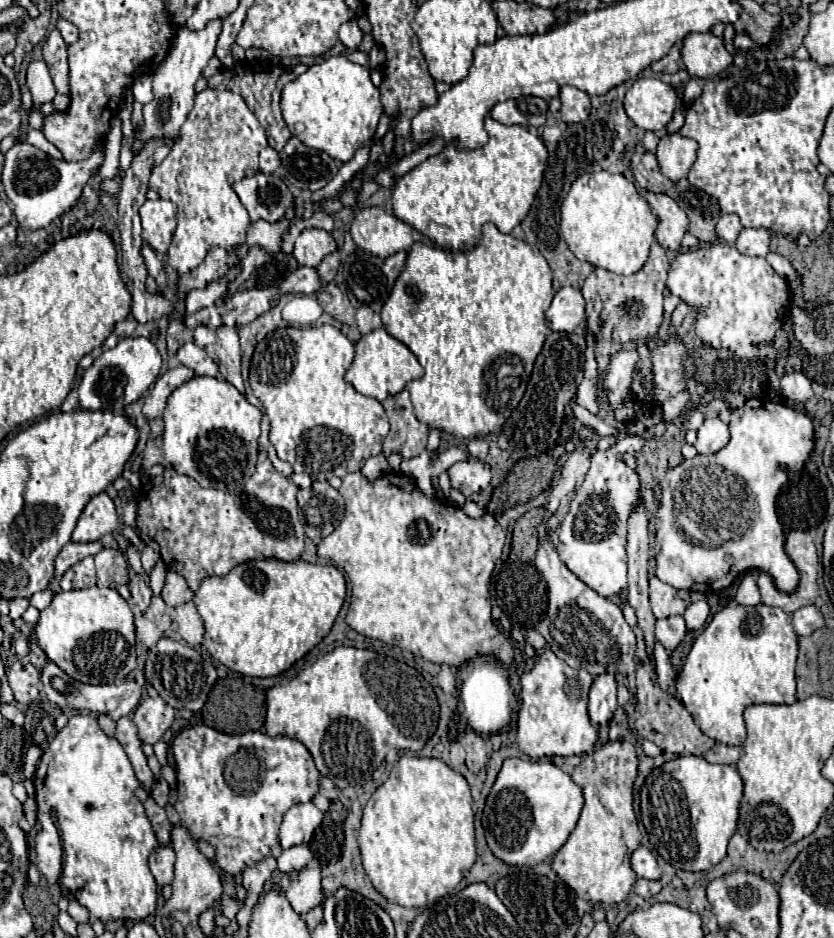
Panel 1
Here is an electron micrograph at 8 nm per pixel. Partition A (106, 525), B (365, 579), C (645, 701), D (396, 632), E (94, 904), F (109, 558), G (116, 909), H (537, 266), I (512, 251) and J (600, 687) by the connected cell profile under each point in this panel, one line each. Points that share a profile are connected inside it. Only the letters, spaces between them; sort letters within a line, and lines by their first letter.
A
B D
C
E G
F
H I
J

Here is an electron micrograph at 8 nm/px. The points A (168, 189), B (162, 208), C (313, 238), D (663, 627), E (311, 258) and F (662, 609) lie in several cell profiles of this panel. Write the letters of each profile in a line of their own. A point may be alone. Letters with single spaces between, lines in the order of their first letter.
A
B
C E
D
F

